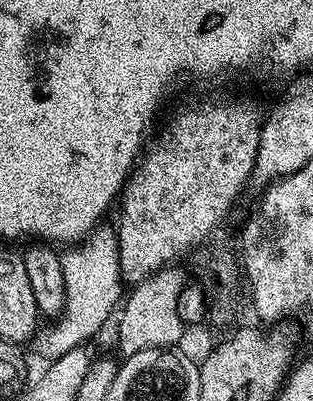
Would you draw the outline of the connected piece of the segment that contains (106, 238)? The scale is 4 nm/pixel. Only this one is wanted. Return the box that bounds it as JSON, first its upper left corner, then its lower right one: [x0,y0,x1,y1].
[41,226,124,359]

